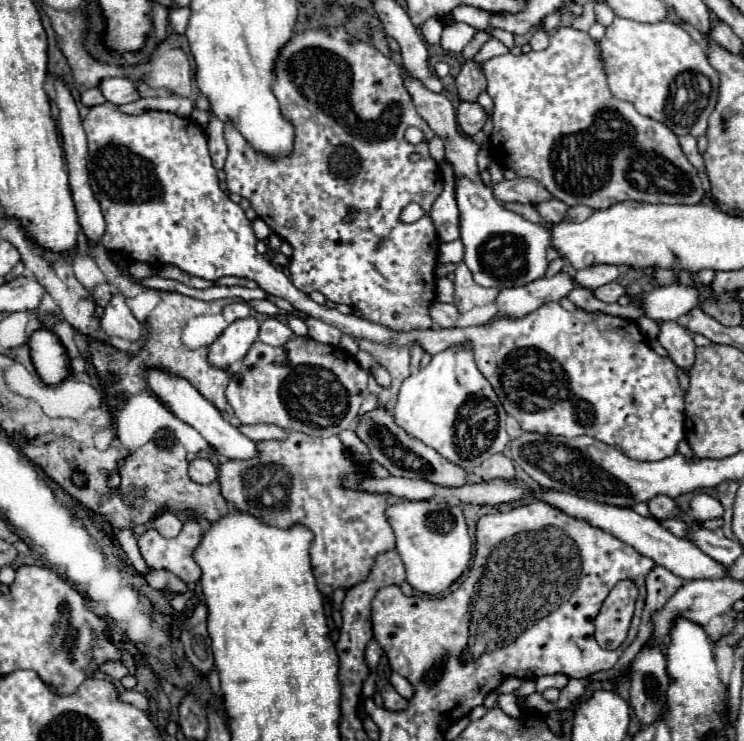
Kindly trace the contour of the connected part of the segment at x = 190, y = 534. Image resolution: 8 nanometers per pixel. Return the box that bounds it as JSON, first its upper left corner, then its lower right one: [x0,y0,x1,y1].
[138,520,202,584]

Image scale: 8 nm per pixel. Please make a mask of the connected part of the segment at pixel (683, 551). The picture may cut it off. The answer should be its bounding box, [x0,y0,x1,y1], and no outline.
[542,492,728,580]

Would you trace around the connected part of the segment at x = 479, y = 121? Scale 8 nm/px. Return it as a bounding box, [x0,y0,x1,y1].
[456,100,488,138]

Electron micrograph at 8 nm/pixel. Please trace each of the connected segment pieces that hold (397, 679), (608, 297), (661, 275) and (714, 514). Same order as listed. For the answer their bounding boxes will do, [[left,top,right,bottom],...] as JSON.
[[390,672,414,700],[594,282,626,302],[654,270,676,286],[690,494,724,520]]

